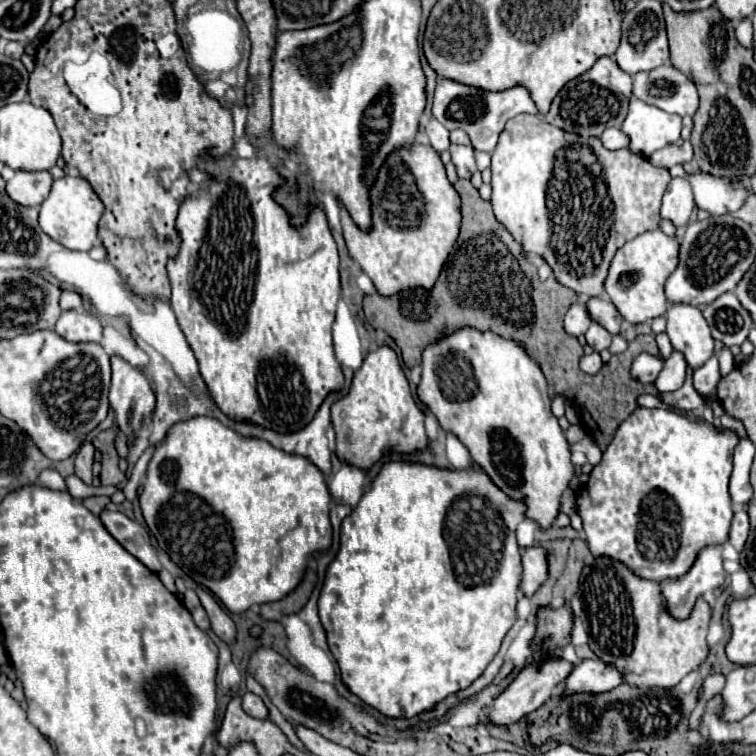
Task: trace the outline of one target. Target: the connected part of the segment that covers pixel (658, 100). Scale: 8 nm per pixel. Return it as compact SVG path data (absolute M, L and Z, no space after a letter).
M671 64L633 76L633 96L665 112L691 116L699 106L695 84Z

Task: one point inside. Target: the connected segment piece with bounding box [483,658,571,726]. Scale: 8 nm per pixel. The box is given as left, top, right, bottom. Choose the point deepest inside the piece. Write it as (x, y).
(531, 688)

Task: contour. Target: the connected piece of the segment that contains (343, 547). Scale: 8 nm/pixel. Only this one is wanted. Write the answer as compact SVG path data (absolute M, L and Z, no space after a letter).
M387 462L381 468L379 476L371 484L371 490L363 494L357 508L343 520L339 552L325 572L325 582L319 596L319 616L327 632L327 644L339 664L341 680L349 692L353 692L361 702L373 706L387 718L413 718L433 710L447 696L469 688L483 674L487 664L499 652L501 640L516 621L515 604L519 596L521 556L517 552L515 526L525 520L523 512L525 504L521 500L507 498L489 480L489 476L475 466L467 472L449 472L411 462Z

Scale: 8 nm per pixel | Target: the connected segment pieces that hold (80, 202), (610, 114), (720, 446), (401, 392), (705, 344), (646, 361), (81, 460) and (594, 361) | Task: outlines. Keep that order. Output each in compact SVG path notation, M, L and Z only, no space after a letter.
M63 176L53 182L47 200L39 208L39 226L41 230L51 236L55 242L69 250L91 250L93 242L97 240L97 222L103 214L103 204L91 186L83 178Z
M609 56L599 58L585 74L567 82L555 96L545 120L565 132L579 134L583 138L601 136L603 130L621 126L627 116L627 104L631 98L631 76L625 74L617 62Z
M637 408L619 428L603 452L601 464L589 474L589 482L577 492L577 512L583 518L589 550L595 558L607 556L619 560L635 572L635 576L663 582L677 580L691 570L695 556L711 544L725 544L733 520L733 504L729 496L731 456L737 446L731 430L717 430L703 420L671 410Z
M383 346L369 352L361 370L355 372L349 394L331 406L331 424L335 430L335 454L343 464L369 470L383 454L417 452L429 444L423 426L423 412L417 408L407 378L399 366L397 354Z
M673 304L667 310L667 336L674 350L685 356L689 368L699 368L715 354L715 340L699 308Z
M647 352L639 354L633 360L633 366L631 366L631 374L639 382L655 382L661 370L663 370L663 360L661 358L655 358L655 356L647 354Z
M85 442L83 446L81 446L81 450L77 452L77 456L75 456L75 470L77 472L81 472L81 470L85 470L87 472L87 484L91 484L91 464L93 464L93 444L91 442Z
M597 352L581 358L581 370L587 374L597 374L601 370L601 366L603 366L603 362L601 362L601 356Z

